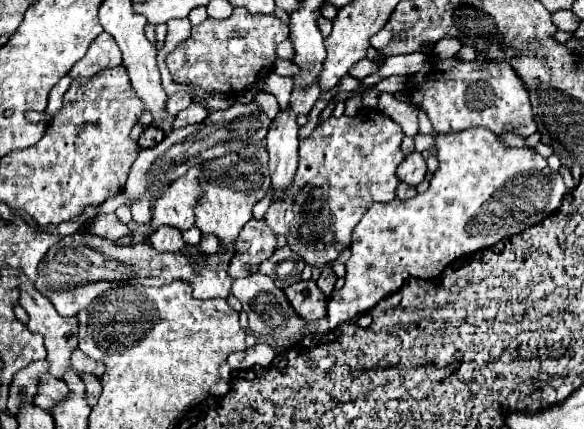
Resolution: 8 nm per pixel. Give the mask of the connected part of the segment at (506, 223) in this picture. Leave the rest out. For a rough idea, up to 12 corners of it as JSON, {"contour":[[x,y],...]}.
{"contour":[[486,128],[436,138],[354,228],[330,328],[550,216],[562,176]]}

